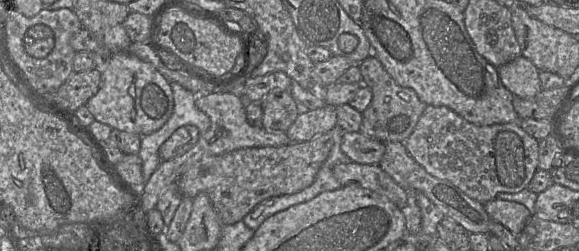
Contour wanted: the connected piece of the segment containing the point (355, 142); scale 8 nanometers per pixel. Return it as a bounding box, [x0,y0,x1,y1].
[341,132,386,165]

